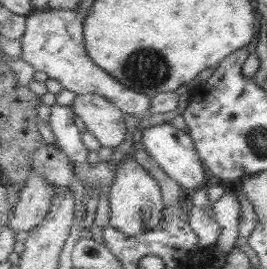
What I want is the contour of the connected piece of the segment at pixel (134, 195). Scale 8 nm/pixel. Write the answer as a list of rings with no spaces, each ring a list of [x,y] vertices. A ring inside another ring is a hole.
[[[135,157],[122,160],[118,164],[117,176],[110,192],[110,224],[118,227],[124,234],[130,236],[140,235],[140,233],[154,228],[154,225],[158,225],[162,220],[166,204],[160,183]]]

